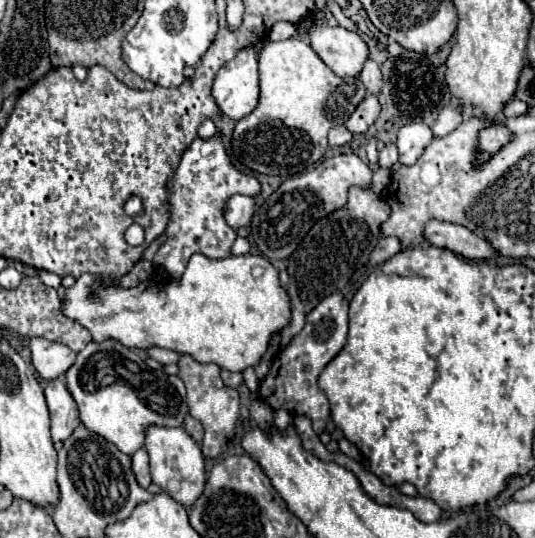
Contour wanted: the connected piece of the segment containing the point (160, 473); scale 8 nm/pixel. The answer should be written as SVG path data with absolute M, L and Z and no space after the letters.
M150 425L144 433L144 449L150 455L152 483L162 487L162 491L166 491L178 503L192 507L194 499L202 495L202 487L206 483L204 457L200 453L200 445L182 427Z

